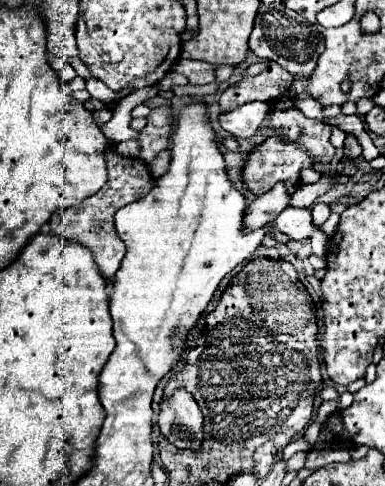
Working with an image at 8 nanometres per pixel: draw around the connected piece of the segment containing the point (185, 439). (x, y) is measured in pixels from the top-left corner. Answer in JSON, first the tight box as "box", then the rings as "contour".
{"box":[159,390,203,450],"contour":[[[177,390],[171,398],[161,400],[161,416],[159,416],[161,434],[177,448],[199,450],[199,436],[203,434],[203,414],[199,412],[199,404],[195,398]]]}

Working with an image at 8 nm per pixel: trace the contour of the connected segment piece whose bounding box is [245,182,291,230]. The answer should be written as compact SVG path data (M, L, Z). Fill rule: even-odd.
M277 182L267 194L259 196L255 202L247 206L245 214L245 226L247 228L259 228L265 226L267 222L273 222L287 206L289 206L291 194L287 192L283 182Z

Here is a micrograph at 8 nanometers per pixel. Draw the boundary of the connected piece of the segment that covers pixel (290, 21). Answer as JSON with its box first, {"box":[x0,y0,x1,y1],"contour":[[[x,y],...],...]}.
{"box":[249,4,325,78],"contour":[[[263,4],[259,8],[253,32],[249,36],[249,48],[259,58],[269,58],[281,64],[291,76],[309,78],[317,66],[319,56],[325,50],[325,44],[323,44],[321,32],[313,24],[309,24],[303,16],[299,16],[295,10],[289,10],[285,4],[279,4],[279,6]]]}

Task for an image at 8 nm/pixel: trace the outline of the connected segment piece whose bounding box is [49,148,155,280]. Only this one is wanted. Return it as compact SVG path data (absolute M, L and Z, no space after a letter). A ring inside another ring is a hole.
M107 148L107 154L105 154L107 172L109 172L107 184L97 194L85 198L81 204L71 206L71 208L55 210L53 216L51 216L51 222L49 222L49 228L51 228L53 234L57 234L65 240L77 240L79 244L87 246L93 252L101 274L107 280L111 280L115 276L115 272L119 270L121 260L125 256L125 244L115 234L113 216L125 204L131 204L131 202L143 198L153 188L153 182L155 182L155 178L151 178L151 174L147 170L147 164L143 164L143 160L123 158L123 156L117 156L117 154L111 154L111 152L113 152L113 148ZM111 208L115 208L115 210L111 210Z

